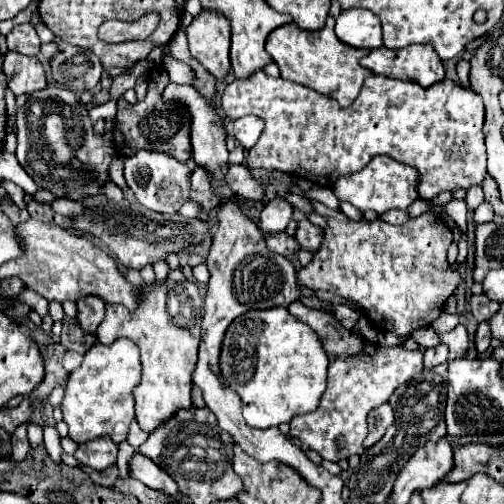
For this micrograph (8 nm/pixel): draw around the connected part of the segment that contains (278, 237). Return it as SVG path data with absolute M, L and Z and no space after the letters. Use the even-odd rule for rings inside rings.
M261 231L265 241L267 241L267 247L279 255L291 255L291 253L297 253L299 251L299 243L295 241L295 237L289 237L285 231L281 233L265 233Z

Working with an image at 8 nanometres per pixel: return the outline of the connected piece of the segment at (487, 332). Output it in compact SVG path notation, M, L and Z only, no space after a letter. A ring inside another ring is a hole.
M483 321L479 323L479 329L477 329L477 335L475 335L475 345L477 345L477 353L485 353L489 343L491 343L493 335L491 335L491 329L489 329L489 323Z

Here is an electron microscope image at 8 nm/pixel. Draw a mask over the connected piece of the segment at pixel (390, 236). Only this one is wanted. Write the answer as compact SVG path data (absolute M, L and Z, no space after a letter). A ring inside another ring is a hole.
M319 201L311 203L313 209L325 217L327 225L324 229L323 247L319 249L319 253L315 253L313 261L297 273L297 281L301 287L313 291L329 291L353 299L359 307L365 309L367 317L373 323L377 323L385 331L393 331L399 337L411 335L421 327L429 327L439 317L445 301L459 287L461 275L447 261L447 249L453 243L453 233L437 213L425 211L423 215L409 219L403 225L389 225L379 219L353 221L339 209L329 209Z

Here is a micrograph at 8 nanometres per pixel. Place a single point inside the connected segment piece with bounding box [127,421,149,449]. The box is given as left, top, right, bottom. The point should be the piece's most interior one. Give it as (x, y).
(136, 436)

